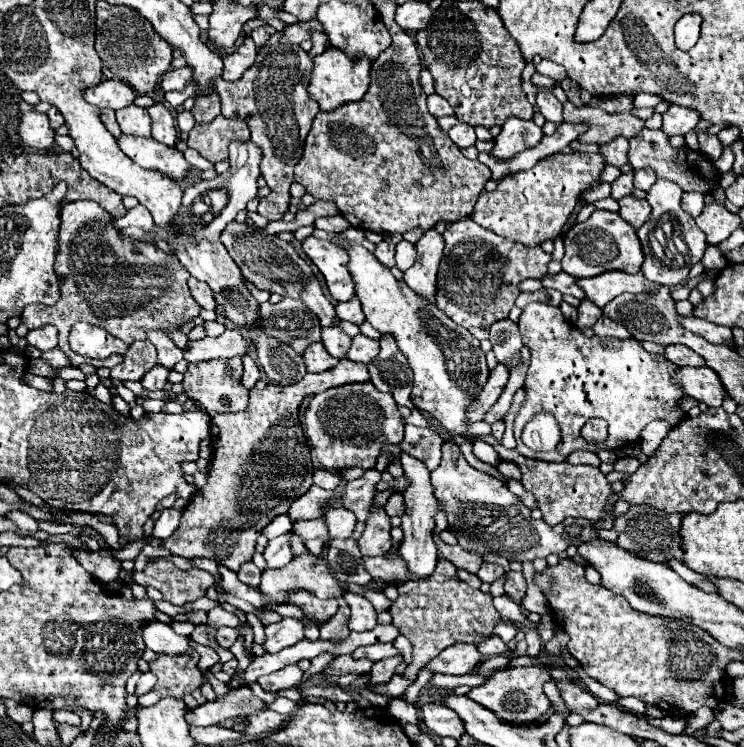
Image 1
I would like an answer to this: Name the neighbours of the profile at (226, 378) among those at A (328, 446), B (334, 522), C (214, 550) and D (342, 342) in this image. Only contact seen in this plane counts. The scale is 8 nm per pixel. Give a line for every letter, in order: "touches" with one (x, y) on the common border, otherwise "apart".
A: apart
B: apart
C: touches (235, 411)
D: apart

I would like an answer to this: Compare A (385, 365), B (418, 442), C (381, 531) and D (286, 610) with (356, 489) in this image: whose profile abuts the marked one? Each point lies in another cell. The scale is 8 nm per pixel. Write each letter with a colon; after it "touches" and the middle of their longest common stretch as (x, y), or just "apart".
A: apart
B: apart
C: touches (369, 512)
D: apart

